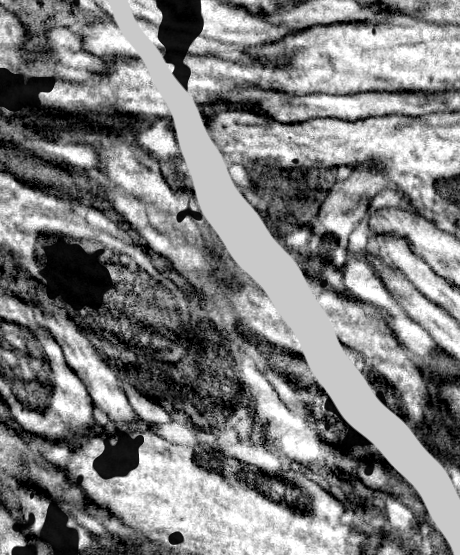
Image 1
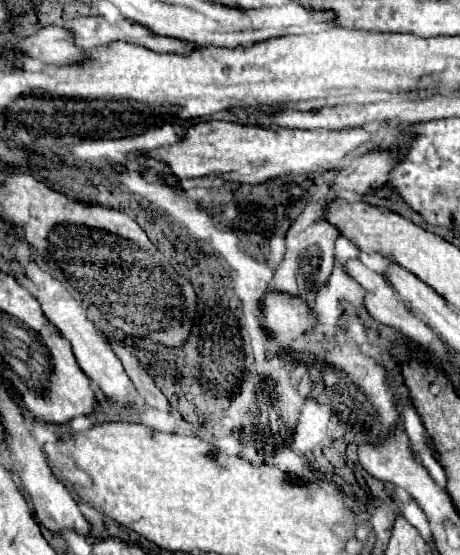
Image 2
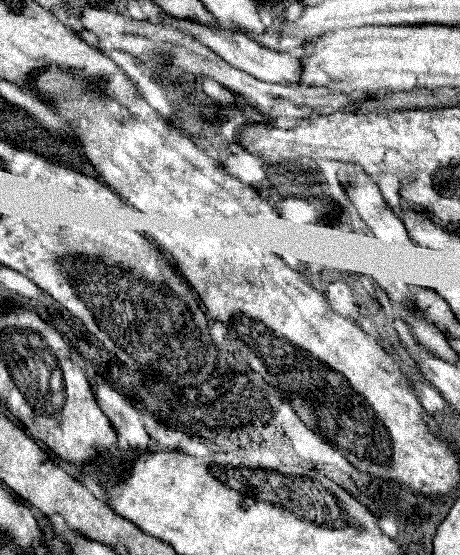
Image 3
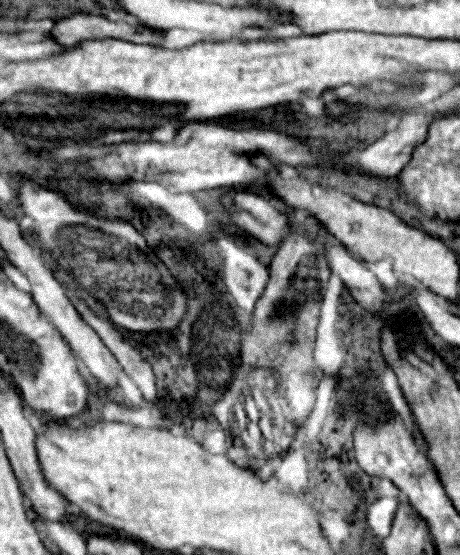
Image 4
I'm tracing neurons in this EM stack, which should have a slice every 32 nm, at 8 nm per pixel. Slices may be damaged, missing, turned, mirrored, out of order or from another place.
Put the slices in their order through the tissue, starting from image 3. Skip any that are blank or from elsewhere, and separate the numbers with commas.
3, 1, 2, 4

